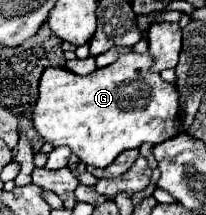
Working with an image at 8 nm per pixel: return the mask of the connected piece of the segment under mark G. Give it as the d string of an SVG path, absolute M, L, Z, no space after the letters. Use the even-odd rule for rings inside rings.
M128 52L110 66L78 76L66 68L46 68L32 112L34 130L48 144L68 146L86 166L106 168L114 158L140 144L158 144L178 134L176 88L150 72L150 56Z

